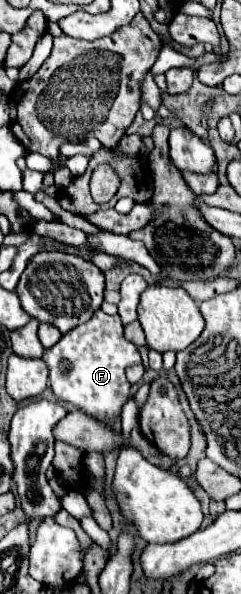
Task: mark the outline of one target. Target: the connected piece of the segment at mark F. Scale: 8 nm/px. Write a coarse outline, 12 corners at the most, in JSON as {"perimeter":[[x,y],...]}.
{"perimeter":[[98,310],[42,356],[58,400],[112,426],[140,364]]}

